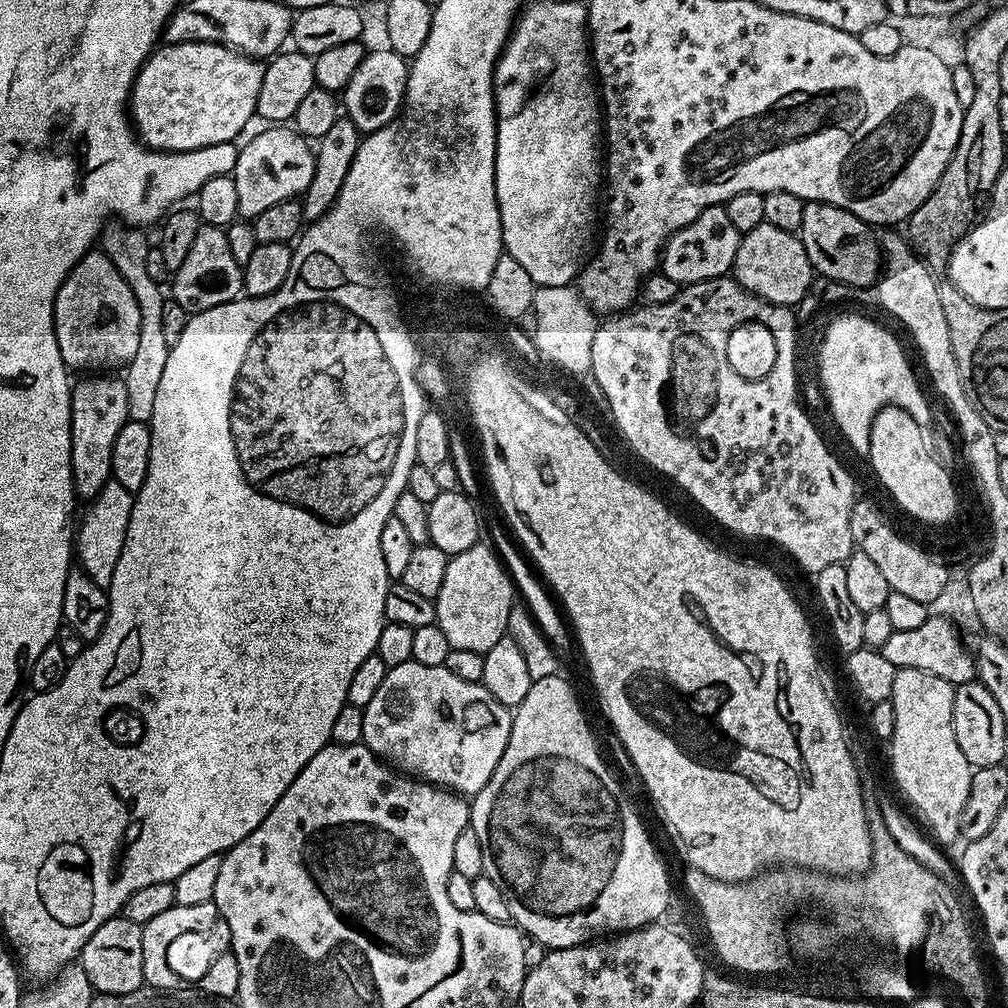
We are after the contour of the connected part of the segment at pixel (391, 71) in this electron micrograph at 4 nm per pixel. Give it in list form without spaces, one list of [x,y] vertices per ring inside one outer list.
[[[381,46],[365,51],[358,70],[350,74],[350,82],[342,90],[342,112],[361,134],[382,130],[382,126],[393,123],[404,106],[404,91],[408,81],[410,64],[392,48]]]

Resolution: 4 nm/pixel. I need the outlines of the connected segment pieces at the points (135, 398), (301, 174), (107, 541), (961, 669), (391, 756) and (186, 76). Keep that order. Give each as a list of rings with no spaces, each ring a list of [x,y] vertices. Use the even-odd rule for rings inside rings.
[[[123,222],[109,223],[100,235],[100,248],[111,264],[126,281],[128,288],[134,294],[139,308],[139,338],[137,353],[126,366],[124,381],[127,386],[127,406],[131,419],[149,423],[154,412],[154,399],[158,392],[159,379],[166,368],[166,358],[169,357],[171,345],[163,337],[162,306],[166,299],[163,287],[151,281],[147,273],[146,255],[152,247],[150,241],[141,233],[139,227]]]
[[[271,125],[256,138],[243,143],[237,151],[233,172],[238,195],[237,215],[253,220],[267,207],[303,195],[313,181],[315,165],[315,151],[305,137],[293,127]]]
[[[107,480],[98,490],[96,496],[91,497],[84,517],[79,517],[78,527],[74,532],[74,556],[78,561],[79,571],[84,572],[97,584],[107,589],[114,578],[114,566],[118,566],[118,558],[122,558],[122,546],[126,542],[126,526],[130,526],[132,501],[134,494],[126,490],[118,481]]]
[[[932,614],[926,622],[922,622],[922,626],[914,630],[892,632],[882,651],[888,661],[894,662],[897,670],[901,668],[926,670],[953,686],[970,684],[976,680],[976,657],[969,649],[968,652],[964,649],[959,630],[944,616]]]
[[[413,659],[389,668],[382,686],[378,686],[374,698],[363,710],[362,743],[374,755],[409,777],[447,788],[465,798],[475,796],[490,782],[490,774],[494,774],[506,750],[513,718],[510,709],[487,692],[483,683],[462,682],[462,678],[442,666],[422,666]]]
[[[182,42],[181,44],[165,43],[157,47],[148,61],[140,67],[140,73],[132,84],[132,95],[130,97],[130,119],[135,127],[136,134],[140,140],[154,149],[155,152],[193,152],[199,148],[215,148],[222,144],[235,141],[241,130],[250,121],[252,115],[256,114],[256,103],[258,102],[258,90],[262,90],[262,78],[264,77],[264,64],[259,59],[246,56],[235,48],[227,48],[225,44],[211,44],[210,42]]]

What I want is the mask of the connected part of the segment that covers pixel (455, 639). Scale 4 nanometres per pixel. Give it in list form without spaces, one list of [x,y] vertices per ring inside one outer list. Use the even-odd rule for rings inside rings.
[[[481,542],[451,557],[442,578],[442,590],[435,599],[435,623],[446,634],[452,649],[488,652],[508,630],[510,610],[514,606],[514,583],[500,557],[487,543]]]

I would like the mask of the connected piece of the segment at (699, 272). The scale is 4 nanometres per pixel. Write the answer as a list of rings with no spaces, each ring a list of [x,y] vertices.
[[[725,205],[710,206],[702,210],[694,222],[680,228],[665,240],[660,254],[659,271],[664,271],[665,278],[673,280],[676,286],[697,284],[710,278],[729,275],[738,254],[741,235],[738,230],[734,230],[734,222],[730,222],[730,214]]]

